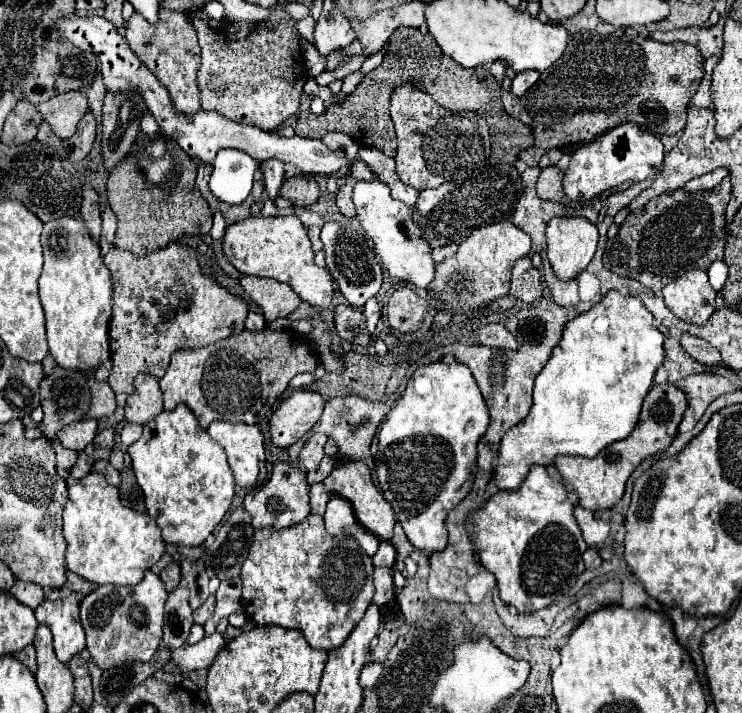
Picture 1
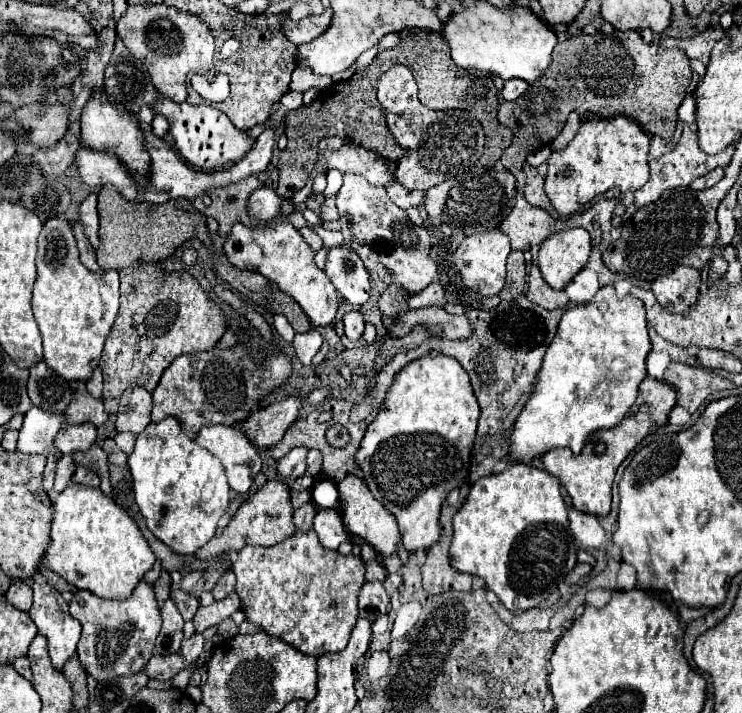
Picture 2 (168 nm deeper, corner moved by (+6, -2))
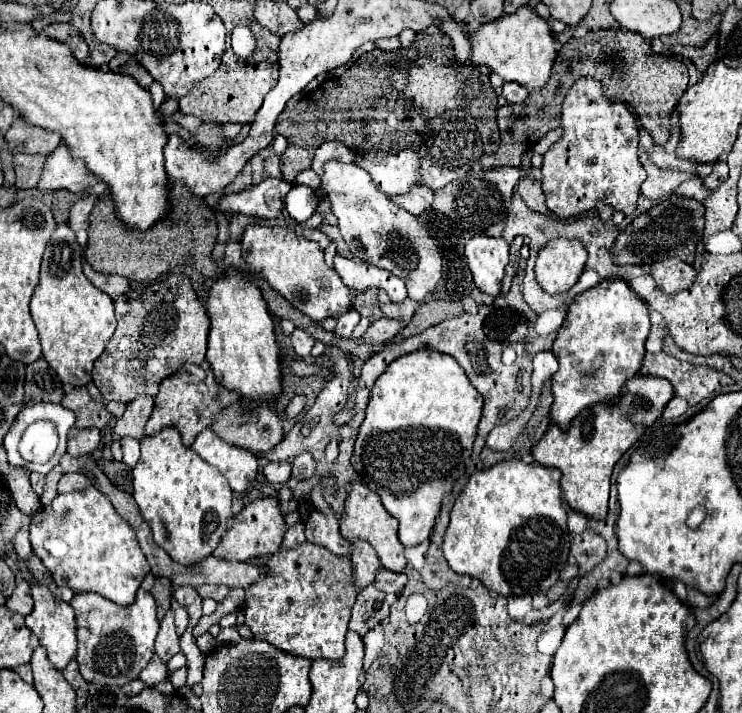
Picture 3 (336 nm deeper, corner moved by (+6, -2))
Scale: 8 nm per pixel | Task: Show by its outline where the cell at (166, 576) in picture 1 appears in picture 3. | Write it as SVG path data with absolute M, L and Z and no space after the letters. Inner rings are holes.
M158 577L154 583L154 589L150 591L156 599L158 605L158 619L162 619L166 615L166 611L170 609L170 599L172 599L172 583L164 577Z

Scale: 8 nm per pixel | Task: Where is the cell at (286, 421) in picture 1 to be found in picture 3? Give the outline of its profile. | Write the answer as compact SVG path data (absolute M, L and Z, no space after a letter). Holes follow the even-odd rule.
M234 403L226 409L222 409L216 419L212 421L210 429L214 429L214 433L224 439L226 443L234 445L234 447L240 447L240 449L246 449L254 455L260 455L260 453L266 453L270 451L274 445L278 445L282 441L282 421L280 417L276 415L276 411L272 411L266 403L254 407L254 409L244 409L242 403Z

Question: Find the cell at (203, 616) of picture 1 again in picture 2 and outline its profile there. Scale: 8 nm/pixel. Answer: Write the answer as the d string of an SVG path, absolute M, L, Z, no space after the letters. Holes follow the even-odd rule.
M236 593L228 595L222 601L214 601L208 607L200 607L192 619L194 627L198 633L202 633L204 629L208 629L210 625L218 625L220 621L224 621L226 617L230 617L234 611L240 609L240 599Z

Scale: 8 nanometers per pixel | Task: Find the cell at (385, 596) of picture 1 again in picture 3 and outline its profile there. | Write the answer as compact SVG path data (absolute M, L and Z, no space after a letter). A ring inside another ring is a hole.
M368 585L356 597L348 629L364 637L374 625L388 619L388 613L390 613L390 607L386 601L386 593L378 591L374 585Z

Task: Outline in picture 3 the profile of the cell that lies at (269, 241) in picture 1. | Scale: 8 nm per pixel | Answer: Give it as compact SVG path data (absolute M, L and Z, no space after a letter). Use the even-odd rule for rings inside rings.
M248 225L242 235L242 257L254 273L260 273L272 289L282 293L312 321L338 317L352 307L352 289L346 287L342 277L324 263L324 253L318 243L296 235L292 229Z

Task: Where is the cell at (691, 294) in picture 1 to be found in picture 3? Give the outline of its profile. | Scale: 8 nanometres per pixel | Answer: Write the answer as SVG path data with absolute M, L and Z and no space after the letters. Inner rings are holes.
M660 259L652 263L652 277L664 293L674 295L694 283L696 271L682 259Z

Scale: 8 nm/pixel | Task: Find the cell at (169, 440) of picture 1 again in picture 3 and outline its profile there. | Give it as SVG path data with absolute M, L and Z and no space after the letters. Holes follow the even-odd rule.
M166 427L154 437L142 439L142 455L132 471L134 477L134 499L142 513L142 519L150 525L154 541L180 565L196 565L204 561L218 547L226 533L226 523L232 517L232 489L218 469L202 461L190 447L182 445L180 433L174 427Z

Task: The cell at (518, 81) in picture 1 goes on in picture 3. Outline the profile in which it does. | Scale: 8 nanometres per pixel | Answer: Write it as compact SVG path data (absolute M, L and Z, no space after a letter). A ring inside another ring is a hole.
M504 83L504 97L508 103L524 103L528 91L518 83Z

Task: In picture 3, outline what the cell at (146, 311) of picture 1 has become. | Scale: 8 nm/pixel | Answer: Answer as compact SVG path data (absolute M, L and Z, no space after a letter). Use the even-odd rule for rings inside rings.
M170 275L152 283L132 283L130 293L116 301L116 319L118 327L92 371L94 385L106 403L130 403L140 395L154 397L158 385L184 363L200 365L204 361L210 319L186 275Z

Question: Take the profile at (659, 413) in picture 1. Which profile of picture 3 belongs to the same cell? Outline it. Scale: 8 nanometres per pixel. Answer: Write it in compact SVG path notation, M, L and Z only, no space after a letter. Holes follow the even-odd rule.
M636 375L624 383L622 393L614 403L604 401L582 409L566 431L558 425L550 425L542 439L532 445L530 453L538 463L560 469L560 485L570 509L594 519L604 519L608 513L610 475L614 465L636 443L642 429L660 417L672 395L672 385L664 379Z

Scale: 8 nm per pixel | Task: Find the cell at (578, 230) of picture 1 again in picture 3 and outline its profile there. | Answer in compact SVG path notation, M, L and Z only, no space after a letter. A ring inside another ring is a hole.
M554 239L538 253L536 281L550 293L566 293L586 267L586 247L574 239Z

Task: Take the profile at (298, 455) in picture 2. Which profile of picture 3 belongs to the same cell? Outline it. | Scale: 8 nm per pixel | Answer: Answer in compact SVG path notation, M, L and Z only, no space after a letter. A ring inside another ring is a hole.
M268 463L264 473L266 473L266 479L270 483L286 483L290 479L290 471L292 471L292 465L290 463Z

